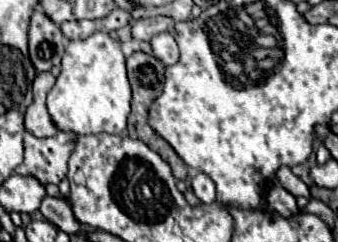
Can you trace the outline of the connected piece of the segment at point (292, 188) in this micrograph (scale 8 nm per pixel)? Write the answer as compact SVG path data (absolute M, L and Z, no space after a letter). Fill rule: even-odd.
M281 166L277 172L275 172L275 182L279 186L283 186L285 190L289 190L293 196L311 196L309 194L309 188L291 172L291 168L287 166Z

